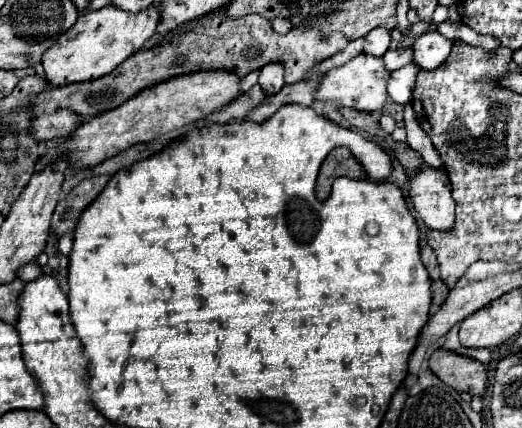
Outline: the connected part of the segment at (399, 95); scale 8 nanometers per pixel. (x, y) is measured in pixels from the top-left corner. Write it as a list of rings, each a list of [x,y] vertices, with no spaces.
[[[409,63],[397,71],[393,71],[389,75],[389,83],[387,83],[387,95],[401,105],[407,105],[411,101],[411,91],[413,91],[413,81],[419,73],[419,67]]]

